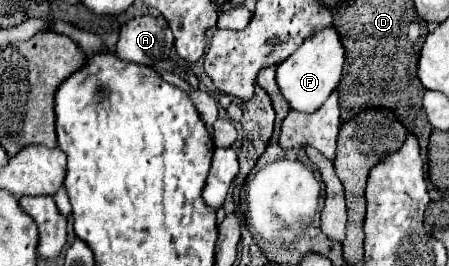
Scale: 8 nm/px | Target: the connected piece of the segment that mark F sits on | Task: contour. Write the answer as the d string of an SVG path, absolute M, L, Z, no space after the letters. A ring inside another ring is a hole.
M326 28L326 32L318 32L310 40L304 40L304 44L276 68L276 84L292 110L312 114L338 86L342 76L342 64L344 48L340 44L340 36L334 28Z

